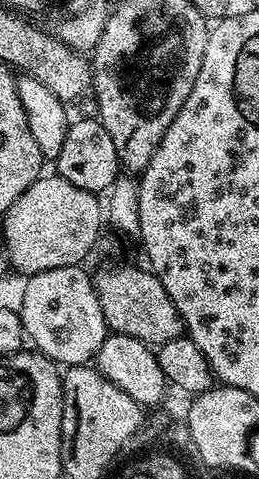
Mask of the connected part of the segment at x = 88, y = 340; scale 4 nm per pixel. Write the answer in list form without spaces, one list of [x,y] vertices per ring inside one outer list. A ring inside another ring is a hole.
[[[83,265],[67,266],[31,275],[25,281],[28,283],[18,303],[24,332],[31,345],[53,363],[64,362],[65,367],[91,363],[110,333],[96,295],[93,275],[84,269]]]

